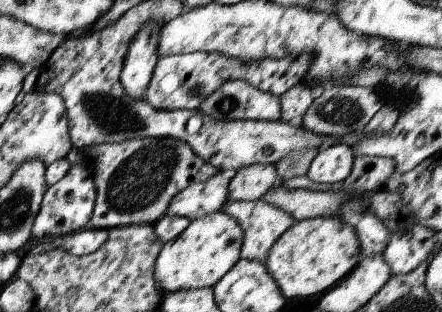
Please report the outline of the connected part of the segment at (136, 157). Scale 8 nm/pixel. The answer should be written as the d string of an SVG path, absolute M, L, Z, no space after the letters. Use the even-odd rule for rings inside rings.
M174 138L131 139L120 143L89 146L87 155L94 161L95 208L85 229L112 229L136 224L154 224L167 213L168 204L191 183L208 181L220 173L218 168L198 157L185 141Z

